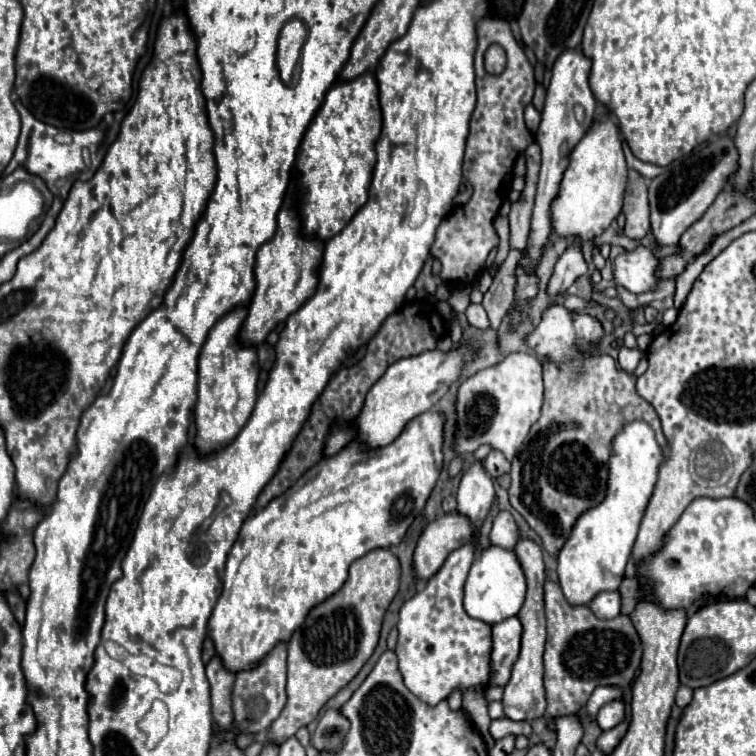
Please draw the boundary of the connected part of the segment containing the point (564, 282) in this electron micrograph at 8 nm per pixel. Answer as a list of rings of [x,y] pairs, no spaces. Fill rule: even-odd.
[[[571,246],[567,248],[567,252],[557,260],[555,264],[555,270],[553,270],[553,276],[547,284],[547,294],[551,298],[559,296],[559,294],[565,294],[569,290],[569,286],[587,272],[587,262],[581,254],[581,250],[577,246]]]

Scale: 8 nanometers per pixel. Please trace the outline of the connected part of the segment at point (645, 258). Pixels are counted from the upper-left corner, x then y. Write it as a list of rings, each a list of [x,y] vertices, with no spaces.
[[[637,246],[631,252],[619,254],[613,262],[615,284],[627,288],[629,292],[641,294],[657,290],[661,278],[657,276],[661,268],[661,258],[647,246]]]

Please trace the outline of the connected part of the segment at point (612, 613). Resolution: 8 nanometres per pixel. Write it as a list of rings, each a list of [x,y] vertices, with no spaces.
[[[619,592],[597,594],[589,602],[589,608],[597,618],[615,618],[621,612],[621,596],[619,596]]]

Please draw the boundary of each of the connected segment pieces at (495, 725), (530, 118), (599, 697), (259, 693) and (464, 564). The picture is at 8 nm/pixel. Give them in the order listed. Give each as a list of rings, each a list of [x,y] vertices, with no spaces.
[[[509,718],[491,720],[489,734],[493,736],[493,740],[499,740],[499,738],[509,736],[509,734],[523,734],[523,736],[531,736],[531,724],[529,724],[529,722],[513,722],[513,720],[509,720]]]
[[[531,104],[525,108],[525,122],[527,122],[527,128],[531,132],[535,132],[537,126],[539,126],[539,122],[541,122],[541,114]]]
[[[597,686],[597,688],[593,690],[589,702],[587,702],[587,714],[589,714],[591,718],[595,718],[595,716],[597,716],[597,710],[599,710],[603,704],[613,702],[613,700],[617,700],[617,698],[621,698],[621,688],[619,688],[619,686]]]
[[[279,642],[257,666],[237,672],[237,680],[233,688],[233,712],[235,712],[235,722],[241,730],[251,734],[261,734],[281,714],[287,702],[287,694],[285,694],[287,662],[285,660],[287,660],[287,644]]]
[[[475,540],[453,550],[445,564],[439,568],[439,572],[427,582],[427,586],[417,592],[411,600],[407,600],[401,606],[399,612],[399,642],[395,648],[395,654],[399,658],[399,670],[403,674],[403,680],[407,688],[421,698],[423,702],[435,706],[437,702],[445,700],[455,688],[461,688],[463,692],[471,686],[487,686],[489,680],[489,658],[491,658],[491,626],[473,620],[463,610],[463,584],[469,574],[469,568],[475,558]]]

